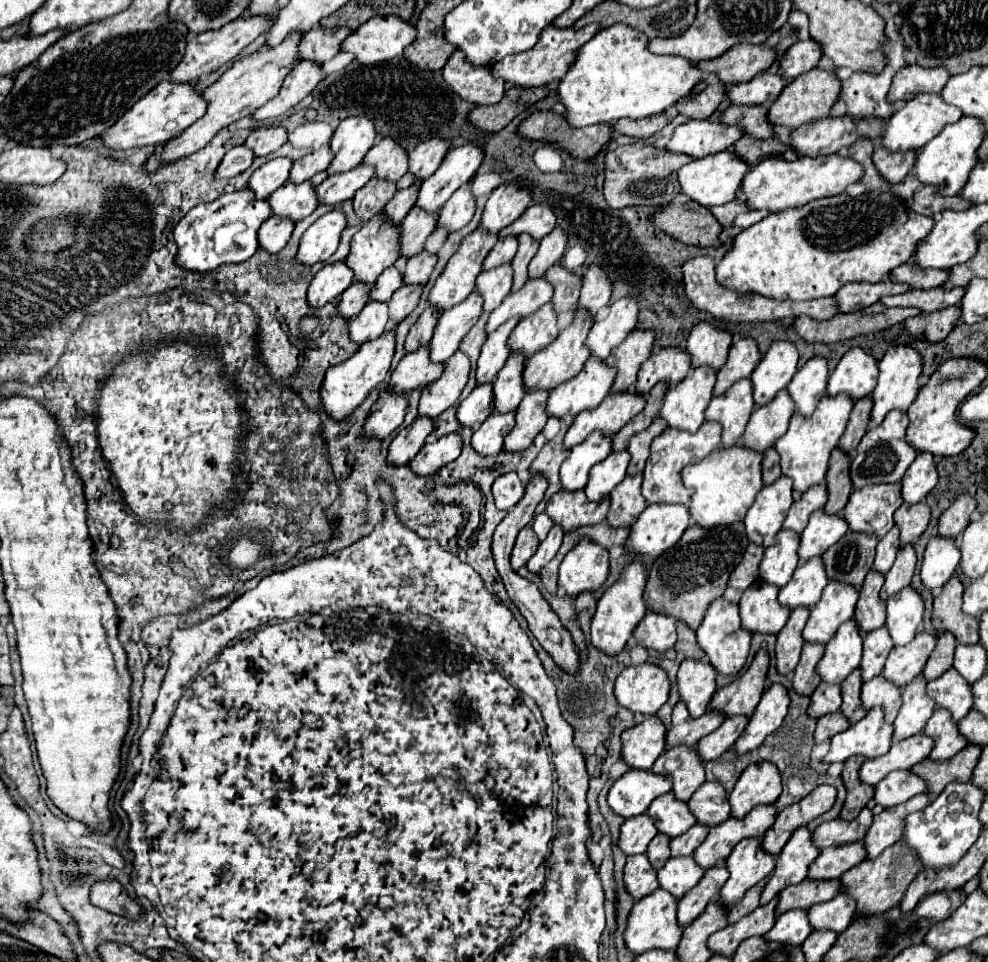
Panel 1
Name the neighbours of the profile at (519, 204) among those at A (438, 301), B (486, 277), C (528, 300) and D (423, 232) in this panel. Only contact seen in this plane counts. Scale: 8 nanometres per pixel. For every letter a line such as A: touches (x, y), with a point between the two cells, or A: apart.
A: touches (487, 231)
B: apart
C: apart
D: apart

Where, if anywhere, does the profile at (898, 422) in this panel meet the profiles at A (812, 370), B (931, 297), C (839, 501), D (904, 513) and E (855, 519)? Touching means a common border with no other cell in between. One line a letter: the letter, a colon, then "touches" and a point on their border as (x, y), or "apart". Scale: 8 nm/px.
A: apart
B: apart
C: touches (849, 475)
D: apart
E: touches (875, 484)

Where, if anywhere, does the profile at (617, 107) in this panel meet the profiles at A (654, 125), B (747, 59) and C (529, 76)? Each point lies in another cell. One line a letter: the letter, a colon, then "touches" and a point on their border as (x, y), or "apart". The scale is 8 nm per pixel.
A: touches (638, 119)
B: touches (698, 69)
C: touches (575, 53)

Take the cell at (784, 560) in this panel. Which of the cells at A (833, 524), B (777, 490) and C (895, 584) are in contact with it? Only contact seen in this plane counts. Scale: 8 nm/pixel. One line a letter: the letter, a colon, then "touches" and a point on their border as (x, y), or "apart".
A: touches (798, 549)
B: touches (774, 538)
C: apart

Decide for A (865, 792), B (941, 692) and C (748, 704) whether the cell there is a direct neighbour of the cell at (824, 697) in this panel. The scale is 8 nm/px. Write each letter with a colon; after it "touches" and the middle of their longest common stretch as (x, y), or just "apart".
A: apart
B: apart
C: apart

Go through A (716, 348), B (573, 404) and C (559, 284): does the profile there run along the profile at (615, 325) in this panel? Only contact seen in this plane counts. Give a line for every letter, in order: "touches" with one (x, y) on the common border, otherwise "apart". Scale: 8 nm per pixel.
A: apart
B: touches (598, 359)
C: apart

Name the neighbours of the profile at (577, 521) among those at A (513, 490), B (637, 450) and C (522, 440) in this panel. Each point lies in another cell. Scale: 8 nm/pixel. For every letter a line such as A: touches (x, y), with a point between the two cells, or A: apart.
A: apart
B: apart
C: apart

